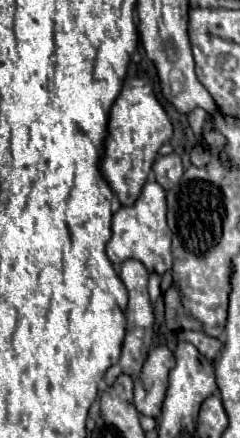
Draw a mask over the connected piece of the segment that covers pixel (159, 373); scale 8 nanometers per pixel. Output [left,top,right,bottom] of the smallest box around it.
[134,346,174,418]

